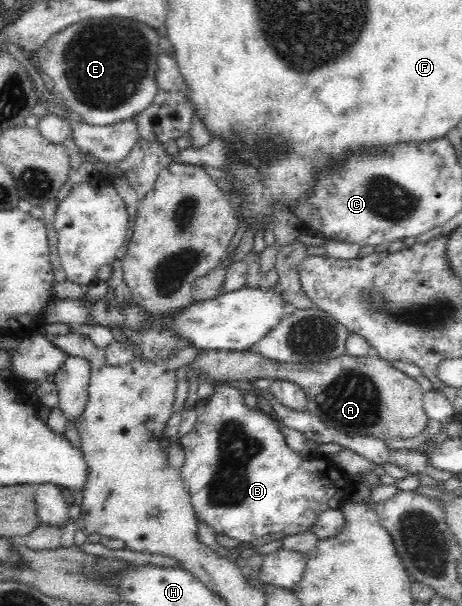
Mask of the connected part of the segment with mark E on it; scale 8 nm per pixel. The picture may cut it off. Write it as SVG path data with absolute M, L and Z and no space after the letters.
M119 17L84 20L55 33L34 55L40 69L54 81L55 92L82 122L113 125L135 119L151 105L156 96L155 66L161 54L160 36L156 30L144 23Z

